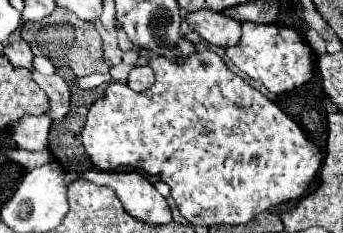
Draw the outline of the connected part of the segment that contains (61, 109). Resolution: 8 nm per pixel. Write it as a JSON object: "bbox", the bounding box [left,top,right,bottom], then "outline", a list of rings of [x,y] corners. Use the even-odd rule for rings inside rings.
{"bbox":[32,72,70,120],"outline":[[[32,72],[34,82],[48,94],[50,110],[48,114],[52,120],[62,120],[70,110],[70,82],[64,80],[60,74],[42,76]]]}

